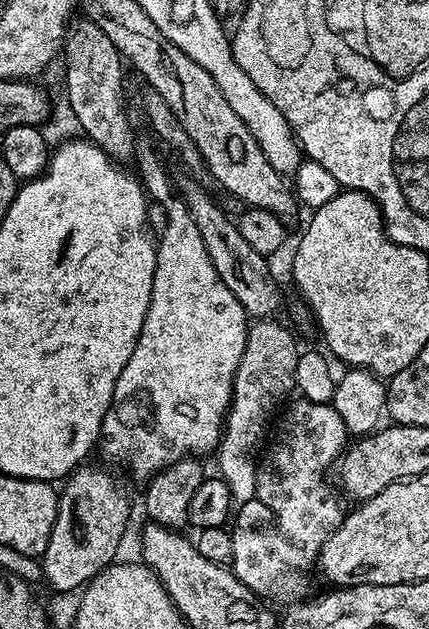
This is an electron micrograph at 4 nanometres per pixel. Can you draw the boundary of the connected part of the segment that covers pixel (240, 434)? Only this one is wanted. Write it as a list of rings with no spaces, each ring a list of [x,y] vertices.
[[[263,318],[248,327],[245,350],[238,364],[237,374],[234,376],[234,394],[231,396],[231,405],[227,411],[224,435],[219,441],[215,454],[219,462],[220,472],[218,473],[229,486],[232,501],[238,505],[239,503],[252,503],[255,500],[258,465],[257,454],[255,456],[254,452],[266,441],[272,427],[271,420],[279,404],[290,391],[294,391],[296,366],[300,355],[301,352],[300,349],[297,350],[294,336],[283,325],[277,323],[276,319]]]

